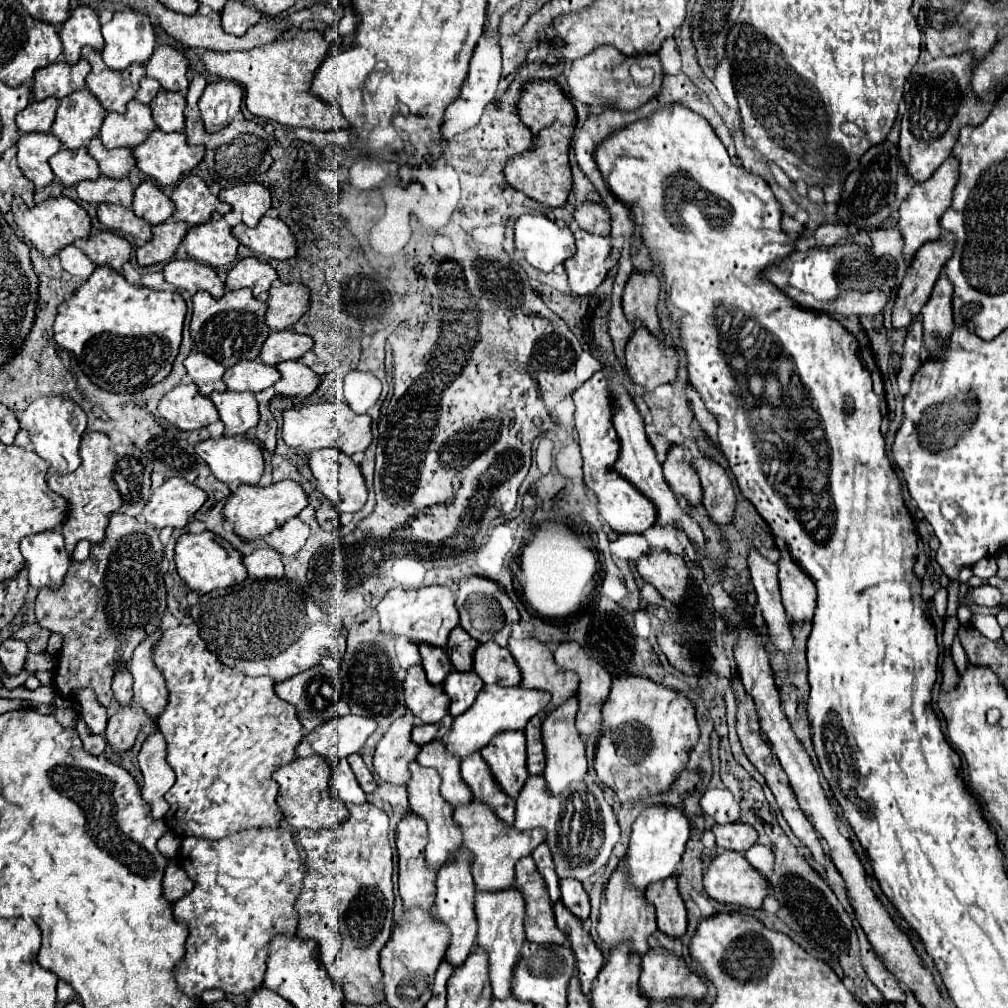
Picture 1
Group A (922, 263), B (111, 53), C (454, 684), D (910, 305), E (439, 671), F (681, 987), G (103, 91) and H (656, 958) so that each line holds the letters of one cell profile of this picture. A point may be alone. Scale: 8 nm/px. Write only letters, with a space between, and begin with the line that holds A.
A D
B
C
E
F H
G

